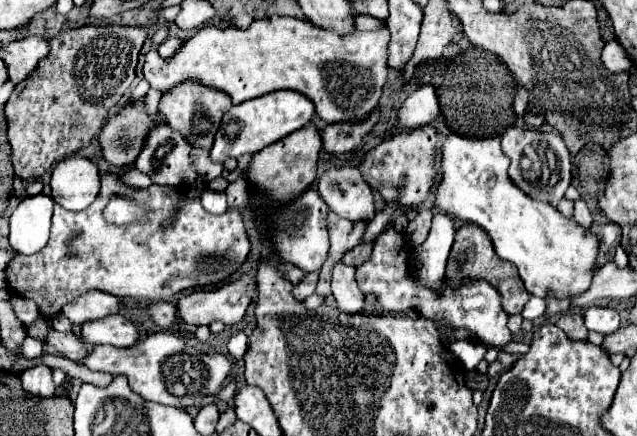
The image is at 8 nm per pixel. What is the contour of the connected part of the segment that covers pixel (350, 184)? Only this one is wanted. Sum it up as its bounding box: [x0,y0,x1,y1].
[319,166,375,224]

